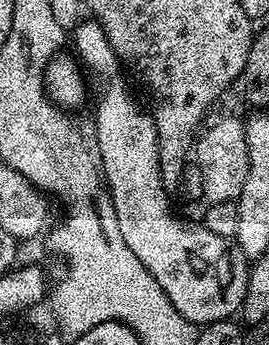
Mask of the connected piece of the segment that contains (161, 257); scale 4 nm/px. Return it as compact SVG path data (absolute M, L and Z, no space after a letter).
M93 19L85 20L75 27L74 33L72 29L75 49L73 52L81 68L88 74L89 80L102 81L98 85L98 102L94 105L94 137L98 140L96 157L100 162L104 184L109 189L110 198L116 207L120 235L124 235L124 243L128 243L132 255L136 255L136 259L144 263L152 279L156 279L156 283L160 283L160 287L168 295L172 307L176 307L176 311L180 311L186 321L192 322L195 327L201 327L210 325L213 321L233 318L241 310L246 299L251 262L247 261L244 251L231 238L212 235L212 231L208 231L201 223L189 225L170 210L170 201L166 198L169 197L168 190L162 185L160 175L158 136L154 119L143 106L141 109L134 102L134 97L122 78L124 66L116 51L112 51L112 43L108 43L108 35L104 35L102 24Z

